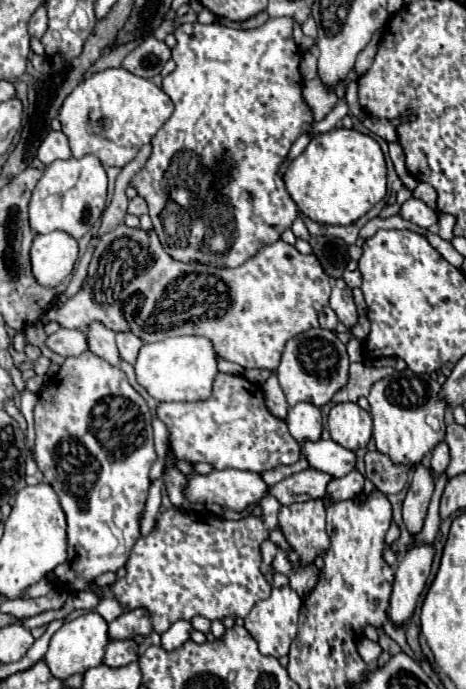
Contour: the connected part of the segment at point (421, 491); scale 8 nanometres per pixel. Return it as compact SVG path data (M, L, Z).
M419 465L419 469L413 471L413 481L403 501L403 523L411 535L417 535L423 529L433 487L431 469L427 465Z

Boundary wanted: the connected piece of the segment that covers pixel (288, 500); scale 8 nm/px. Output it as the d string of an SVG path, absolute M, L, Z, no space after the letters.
M307 469L301 473L295 473L291 477L285 477L277 485L271 487L271 495L275 495L281 505L291 505L291 503L305 503L309 499L327 499L325 507L331 507L333 501L327 493L327 485L333 477L329 473L317 471L317 469Z

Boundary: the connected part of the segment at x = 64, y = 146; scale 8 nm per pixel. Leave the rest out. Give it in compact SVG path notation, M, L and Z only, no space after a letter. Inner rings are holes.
M51 131L51 133L43 139L43 145L39 147L37 157L39 157L39 161L41 161L45 167L51 165L51 163L57 161L57 159L69 159L69 157L71 157L71 149L69 149L67 137L65 137L61 131Z

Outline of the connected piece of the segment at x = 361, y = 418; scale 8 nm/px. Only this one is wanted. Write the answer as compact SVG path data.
M341 403L333 405L327 419L327 429L335 443L345 449L357 451L361 447L367 447L373 433L373 419L357 403Z

